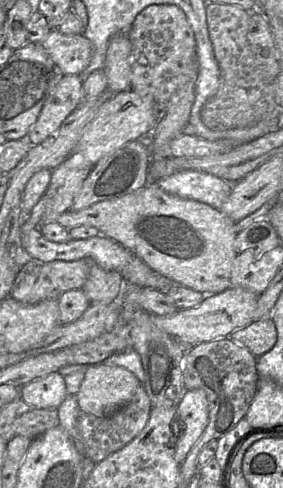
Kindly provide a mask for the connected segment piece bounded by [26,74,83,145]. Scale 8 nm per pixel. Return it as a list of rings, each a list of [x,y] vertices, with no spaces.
[[[80,75],[62,76],[27,135],[26,139],[31,145],[37,145],[54,134],[61,123],[82,103],[82,83]]]

